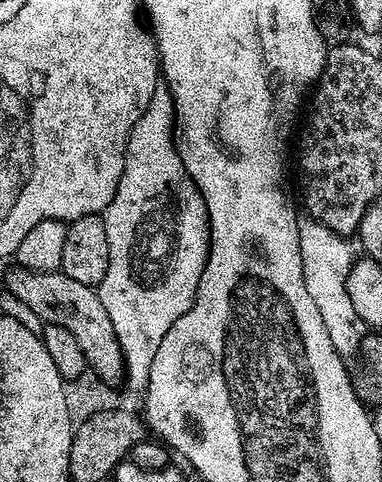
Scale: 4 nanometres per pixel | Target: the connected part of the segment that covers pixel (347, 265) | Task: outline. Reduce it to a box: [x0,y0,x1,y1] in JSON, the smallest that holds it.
[299,219,365,354]

